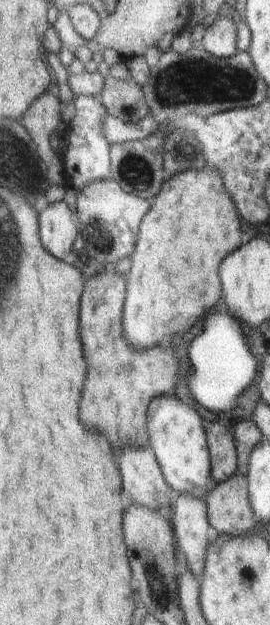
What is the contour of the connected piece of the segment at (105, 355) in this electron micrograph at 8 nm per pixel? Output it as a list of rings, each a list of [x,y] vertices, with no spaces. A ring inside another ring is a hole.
[[[109,265],[103,272],[85,279],[79,323],[81,323],[83,351],[87,359],[87,381],[85,381],[81,403],[79,403],[79,419],[87,429],[105,435],[111,447],[121,447],[123,443],[129,447],[147,447],[150,445],[147,441],[147,405],[153,397],[173,393],[179,367],[177,367],[177,359],[171,349],[149,347],[145,351],[135,351],[133,347],[127,347],[123,343],[121,313],[123,313],[125,291],[127,291],[127,279],[125,279],[125,274],[115,273],[115,265]]]

